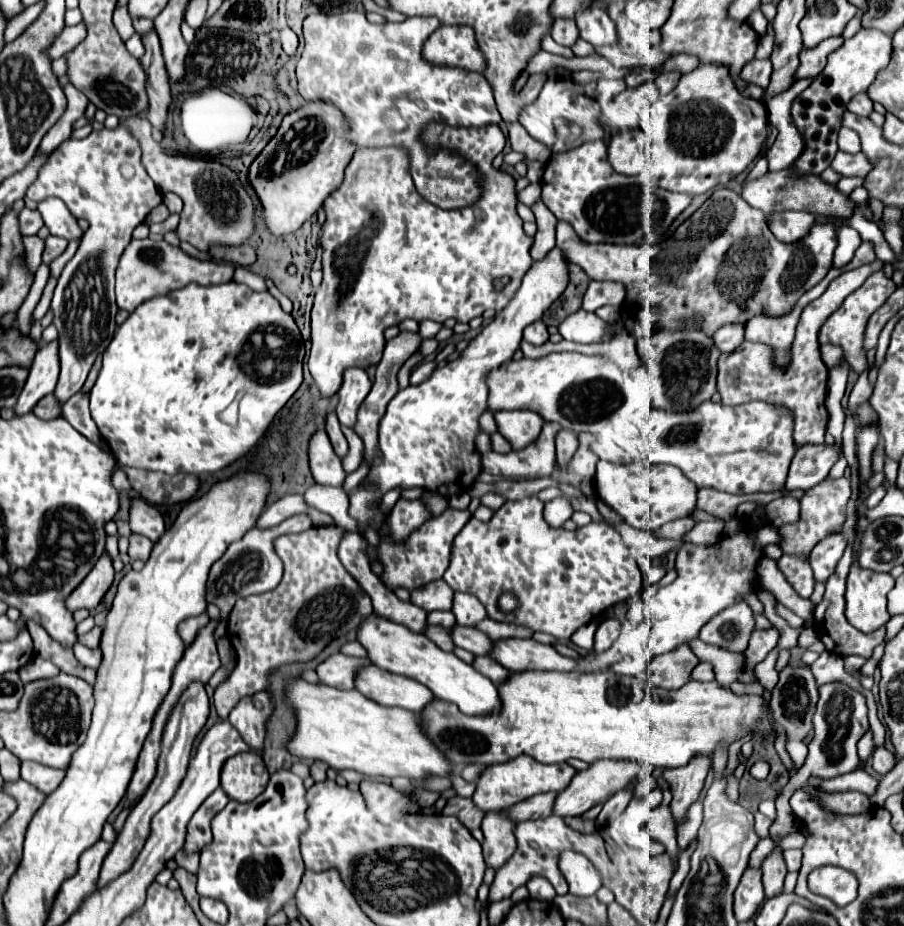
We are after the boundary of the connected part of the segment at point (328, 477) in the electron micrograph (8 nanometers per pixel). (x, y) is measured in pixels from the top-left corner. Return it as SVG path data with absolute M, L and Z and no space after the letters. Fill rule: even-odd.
M315 431L309 439L309 469L317 483L321 485L333 485L341 487L341 481L345 479L345 471L341 467L341 459L333 453L331 441L325 431Z

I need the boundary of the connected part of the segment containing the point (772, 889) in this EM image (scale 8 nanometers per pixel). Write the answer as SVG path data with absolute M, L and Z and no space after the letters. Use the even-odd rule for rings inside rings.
M779 845L775 847L775 851L771 855L765 857L761 871L763 871L763 885L765 885L767 899L779 895L783 891L783 879L787 873L787 867L783 861L783 849Z

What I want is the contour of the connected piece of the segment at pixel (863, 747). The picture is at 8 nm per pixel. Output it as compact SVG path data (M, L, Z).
M869 731L869 733L865 733L865 737L859 741L859 759L861 759L861 763L867 761L867 757L871 755L871 751L873 751L873 733Z

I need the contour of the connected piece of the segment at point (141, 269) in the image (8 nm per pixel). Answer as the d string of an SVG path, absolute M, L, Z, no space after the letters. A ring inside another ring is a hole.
M133 239L129 247L123 251L119 267L117 267L117 305L125 311L135 311L141 303L167 295L169 291L181 289L189 283L197 285L219 285L233 279L233 265L223 261L199 261L189 257L179 247L173 247L165 241L153 239Z

